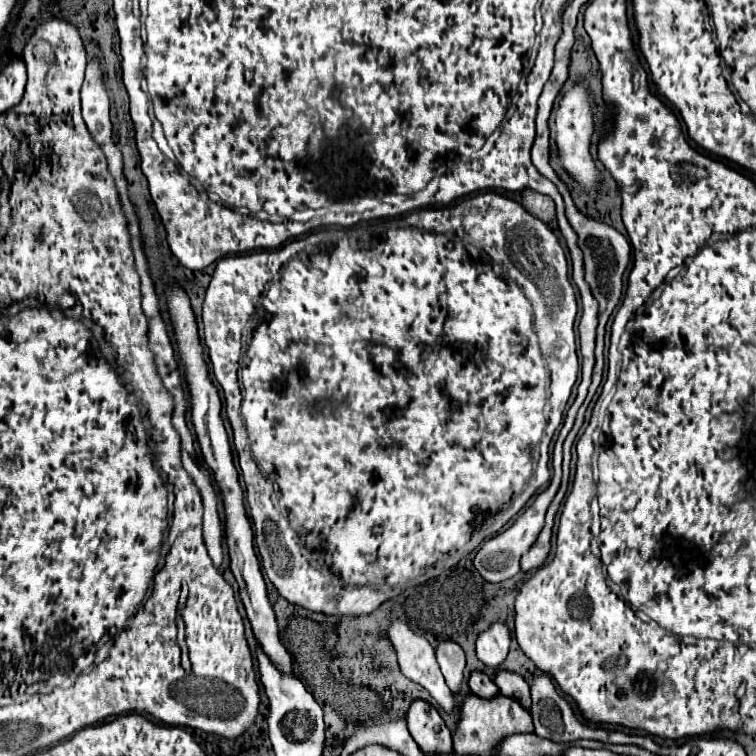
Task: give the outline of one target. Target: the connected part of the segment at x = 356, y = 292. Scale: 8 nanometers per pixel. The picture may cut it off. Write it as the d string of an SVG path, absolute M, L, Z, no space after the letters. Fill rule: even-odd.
M491 191L467 197L441 209L419 209L417 213L397 217L397 221L357 223L353 227L333 231L333 241L335 243L331 243L331 229L323 229L275 251L223 257L217 263L213 279L207 287L203 301L203 325L207 355L211 359L215 379L225 393L225 409L247 489L245 497L249 517L253 521L255 543L269 581L281 597L307 611L359 617L373 613L381 603L398 596L407 587L421 585L453 567L471 549L481 545L481 529L491 517L495 535L526 505L535 491L549 481L547 447L555 429L563 422L563 409L580 368L573 331L577 299L567 277L567 257L557 235L541 219L525 211L517 201ZM535 307L543 313L547 343L563 345L563 359L543 355L541 339L535 329ZM247 323L251 323L253 329L239 377L241 335Z

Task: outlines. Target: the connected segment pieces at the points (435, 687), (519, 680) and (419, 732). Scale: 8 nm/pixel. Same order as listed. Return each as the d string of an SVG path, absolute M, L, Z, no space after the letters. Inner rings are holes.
M393 621L387 633L397 651L401 671L415 683L423 685L441 705L441 709L451 715L455 711L453 693L445 685L439 663L435 659L435 649L429 645L429 641L411 631L403 621Z
M499 671L497 677L495 677L495 685L499 687L501 695L519 701L529 711L529 707L531 707L531 693L529 693L527 681L521 675L511 673L511 671Z
M421 699L413 701L407 711L407 725L409 733L427 755L445 755L453 751L451 731L431 703Z

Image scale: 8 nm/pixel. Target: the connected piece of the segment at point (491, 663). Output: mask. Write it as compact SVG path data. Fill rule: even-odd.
M493 623L489 631L483 631L477 639L477 659L487 667L497 669L505 661L509 643L509 629L503 623Z

